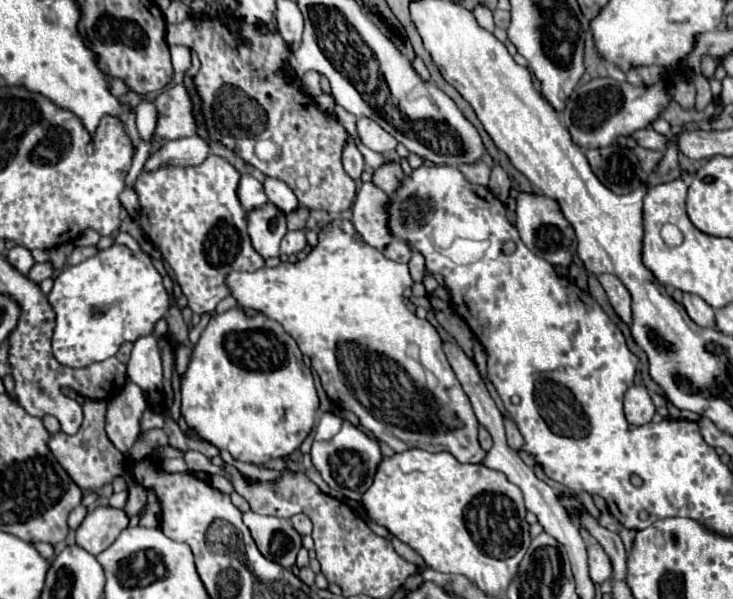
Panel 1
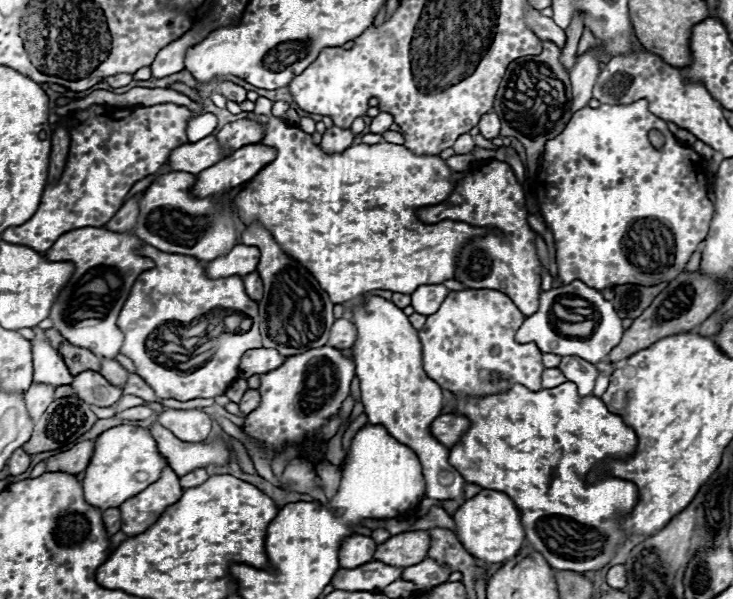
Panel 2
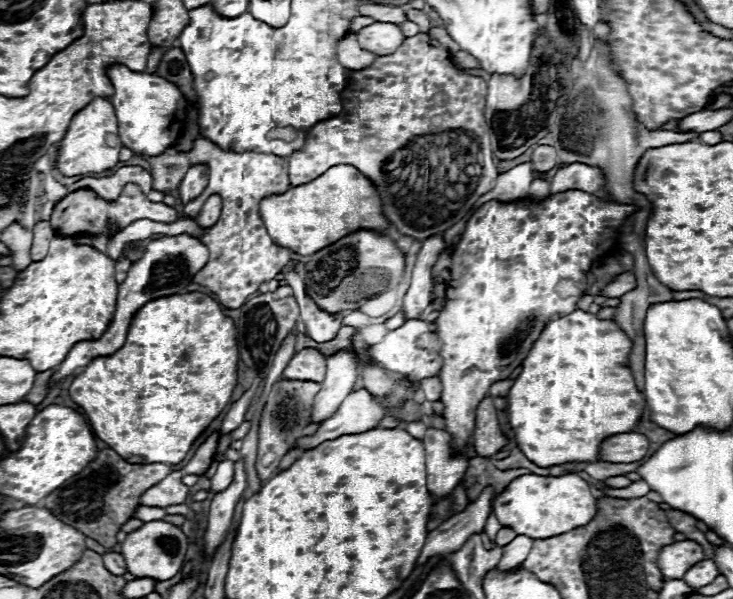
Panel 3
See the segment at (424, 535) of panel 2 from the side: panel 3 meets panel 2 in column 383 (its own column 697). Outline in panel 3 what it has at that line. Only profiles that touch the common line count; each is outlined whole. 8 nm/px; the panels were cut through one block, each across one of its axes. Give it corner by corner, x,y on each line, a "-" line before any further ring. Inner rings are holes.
682,540
660,550
658,568
666,580
676,580
682,578
684,572
700,560
704,560
702,546
694,540

